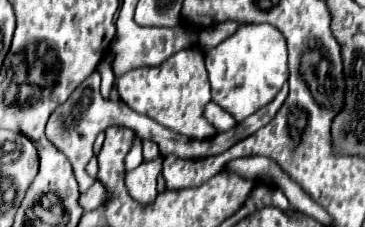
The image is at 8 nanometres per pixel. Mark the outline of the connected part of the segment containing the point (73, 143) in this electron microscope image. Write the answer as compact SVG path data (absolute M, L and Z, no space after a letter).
M92 73L84 85L76 87L74 93L68 97L66 103L62 103L50 117L48 121L48 139L54 143L54 147L58 151L62 151L72 167L74 167L74 173L76 173L76 179L80 181L80 189L86 191L94 179L86 173L86 165L90 159L92 159L93 145L98 137L98 133L104 132L104 129L110 127L110 125L124 126L131 129L140 139L150 139L154 141L158 147L160 147L160 153L162 157L168 157L168 155L178 155L178 157L184 157L184 159L200 159L200 157L212 157L212 155L218 155L222 153L224 149L232 147L234 143L238 143L240 139L244 137L250 137L254 131L258 131L260 127L264 127L266 123L272 121L272 117L278 113L278 109L282 107L284 99L288 97L288 85L282 87L282 91L268 103L264 105L260 111L256 111L254 115L250 115L248 119L244 119L242 123L238 123L236 127L232 127L230 131L224 131L224 133L218 133L210 139L204 139L204 141L192 141L188 137L182 137L180 133L174 133L166 127L162 127L160 123L154 123L152 119L136 113L124 105L124 103L112 103L110 99L104 99L100 95L100 75L98 73Z

